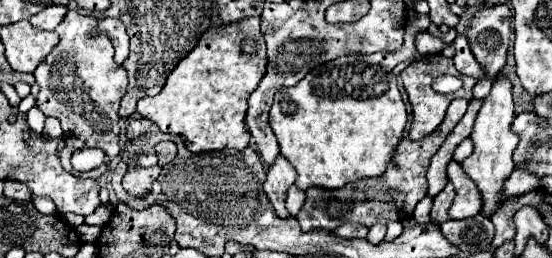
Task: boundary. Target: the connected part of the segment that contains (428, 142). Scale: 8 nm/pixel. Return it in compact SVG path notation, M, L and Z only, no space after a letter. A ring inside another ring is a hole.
M453 99L449 109L447 109L447 115L445 115L443 123L437 127L437 131L433 131L431 135L427 135L419 141L411 141L409 137L401 139L393 159L387 165L387 171L381 177L373 177L373 179L365 177L365 179L359 179L353 185L345 185L337 191L325 191L325 189L319 189L319 187L307 189L307 199L305 201L307 201L309 211L313 211L313 227L311 227L311 221L309 221L309 231L311 229L329 229L329 231L333 231L343 223L343 219L353 221L353 223L363 223L365 227L371 227L375 223L387 225L391 221L409 219L413 215L415 205L427 195L425 171L429 167L429 159L437 153L441 143L447 139L447 135L459 123L459 119L465 115L465 109L467 109L465 99ZM323 195L331 195L331 199L355 199L355 207L351 207L351 215L345 215L343 219L327 219L327 215L323 215L323 207L319 207L319 203L323 203Z

